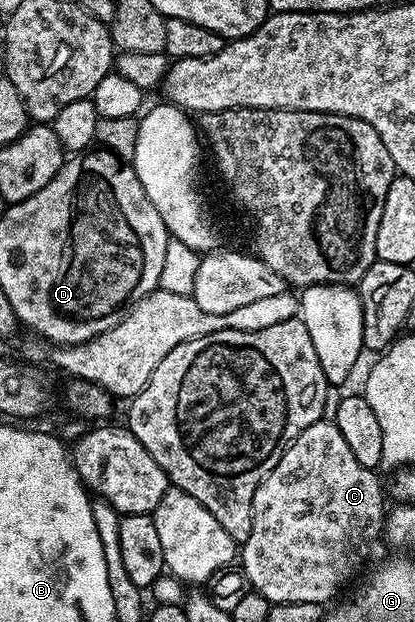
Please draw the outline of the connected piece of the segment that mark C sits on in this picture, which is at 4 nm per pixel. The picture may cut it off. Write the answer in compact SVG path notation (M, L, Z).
M322 421L303 429L293 438L293 442L286 447L283 457L279 457L279 465L267 473L267 477L255 489L253 498L253 516L251 517L251 537L240 544L239 547L239 567L249 578L249 586L252 590L258 591L269 604L274 603L319 603L328 604L328 599L333 599L337 595L337 590L360 569L365 563L365 558L369 555L369 550L373 547L376 539L380 540L385 526L385 516L387 514L387 495L383 490L383 483L377 480L378 472L372 467L359 465L355 461L355 456L351 454L351 449L347 446L347 441L343 441L343 433L331 421Z

